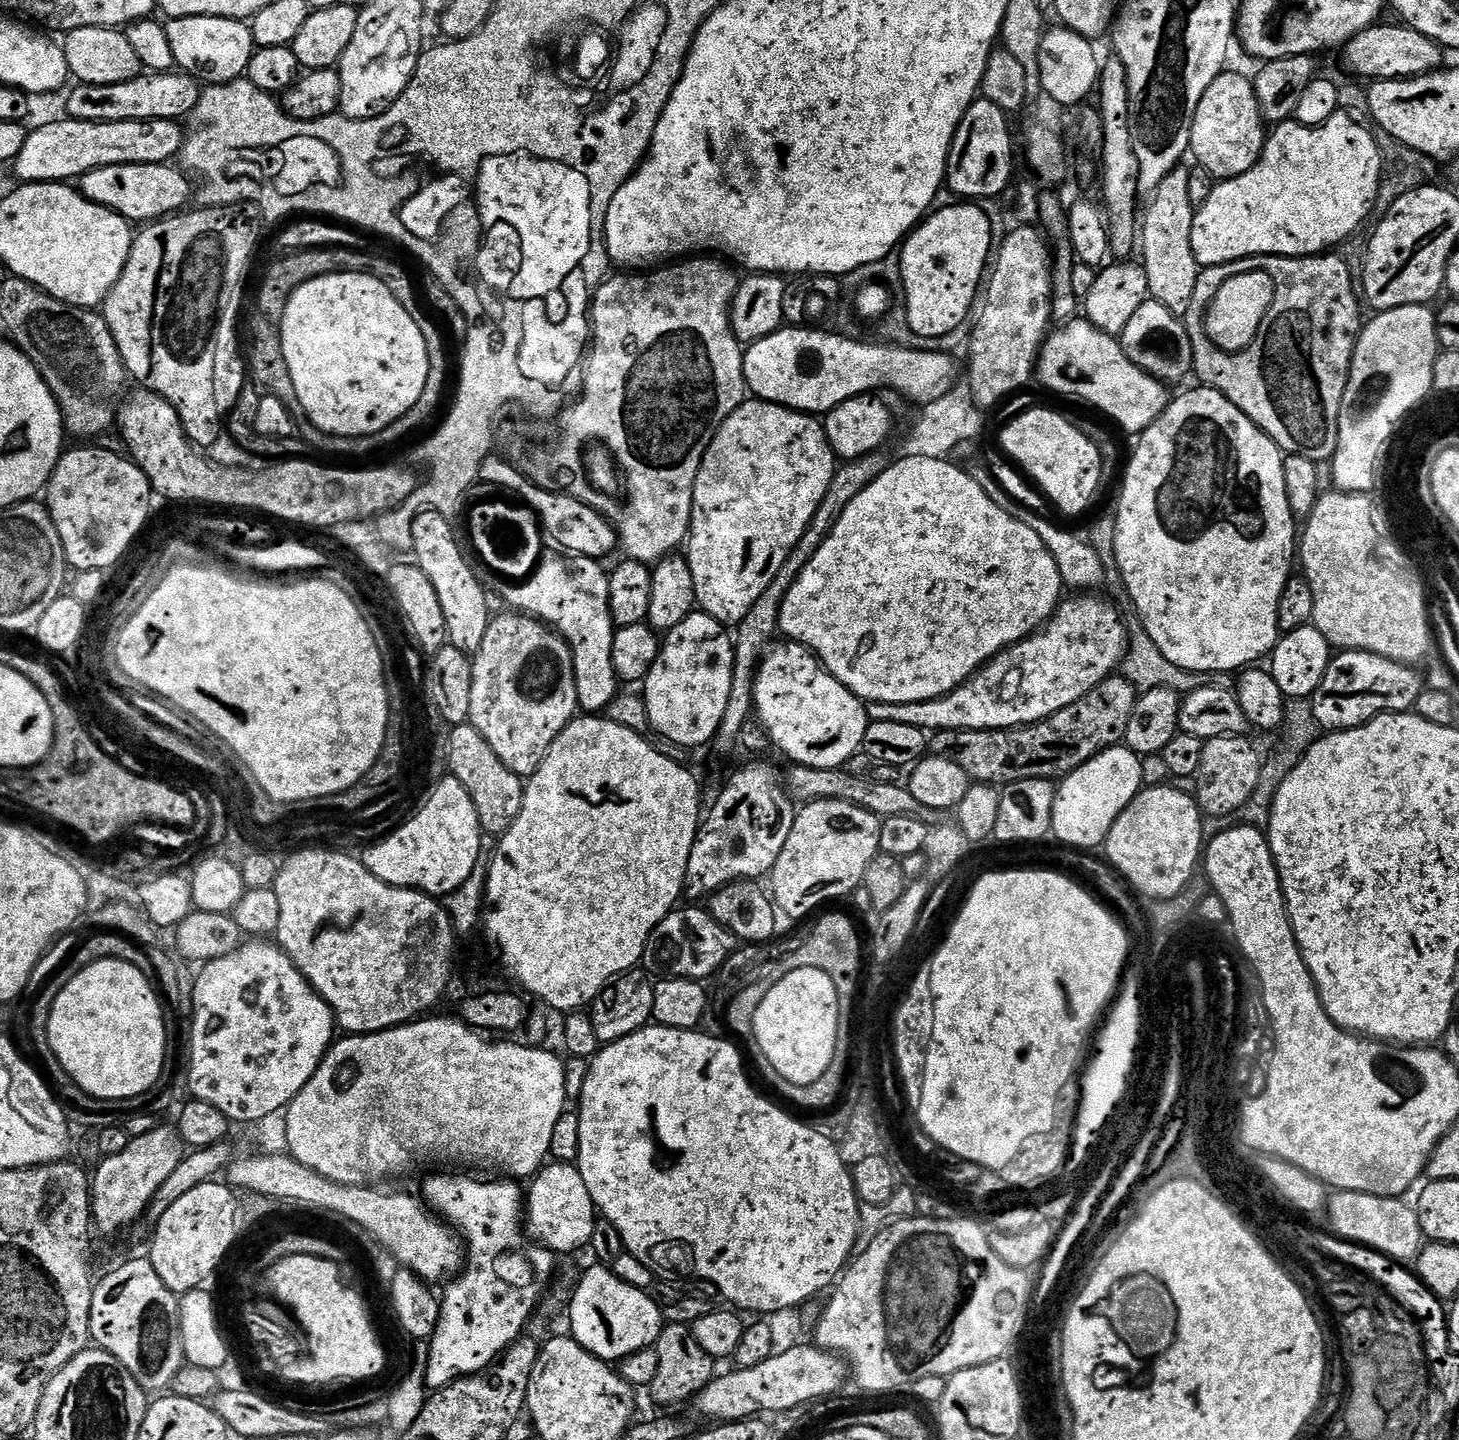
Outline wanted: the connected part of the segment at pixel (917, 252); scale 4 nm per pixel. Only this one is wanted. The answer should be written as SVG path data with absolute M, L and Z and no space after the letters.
M956 202L953 208L935 212L903 241L902 251L899 253L901 282L904 284L902 303L908 312L910 329L914 330L915 335L930 339L950 334L971 313L978 278L982 268L986 266L986 254L990 247L990 222L975 203Z

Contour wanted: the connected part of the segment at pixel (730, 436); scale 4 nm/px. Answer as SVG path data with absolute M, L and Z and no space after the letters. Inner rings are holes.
M749 399L741 404L734 414L725 416L715 429L714 435L707 441L704 457L700 460L700 469L694 482L694 498L692 499L692 521L688 527L686 541L686 559L690 566L690 574L694 574L694 594L699 611L710 614L720 624L736 626L740 620L758 601L759 596L766 591L780 568L782 558L788 557L794 550L803 532L810 526L811 519L819 504L826 497L830 489L831 479L834 478L838 467L838 457L832 451L828 436L824 432L824 425L815 415L806 412L793 412L780 404L770 404L766 400Z

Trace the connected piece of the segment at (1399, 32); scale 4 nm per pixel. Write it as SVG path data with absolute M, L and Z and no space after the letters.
M1377 22L1371 28L1362 30L1344 44L1344 64L1356 76L1365 76L1365 81L1402 80L1410 76L1424 76L1441 67L1442 49L1430 38L1418 34L1418 30L1396 24Z

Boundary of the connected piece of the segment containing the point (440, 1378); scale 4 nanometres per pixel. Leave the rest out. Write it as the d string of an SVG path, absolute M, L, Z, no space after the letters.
M440 1174L444 1176L432 1176L424 1184L424 1196L422 1200L425 1205L433 1213L439 1214L447 1223L451 1224L456 1229L465 1249L466 1255L464 1263L458 1275L447 1285L449 1286L445 1292L442 1292L442 1299L440 1302L440 1317L436 1323L436 1329L432 1335L429 1346L428 1365L425 1368L425 1385L429 1389L435 1390L438 1388L445 1388L448 1384L453 1384L455 1380L460 1380L464 1376L474 1376L478 1372L483 1372L484 1369L489 1368L490 1365L496 1363L504 1351L511 1346L519 1336L525 1335L528 1324L528 1319L532 1316L532 1311L536 1308L536 1303L541 1303L542 1297L546 1292L546 1285L553 1279L554 1271L552 1272L552 1260L554 1260L553 1253L549 1252L547 1248L541 1246L529 1233L526 1231L526 1196L522 1191L520 1192L519 1183L513 1182L508 1178L480 1178L480 1181L471 1180L471 1175L456 1174L460 1176L448 1176L452 1174Z

